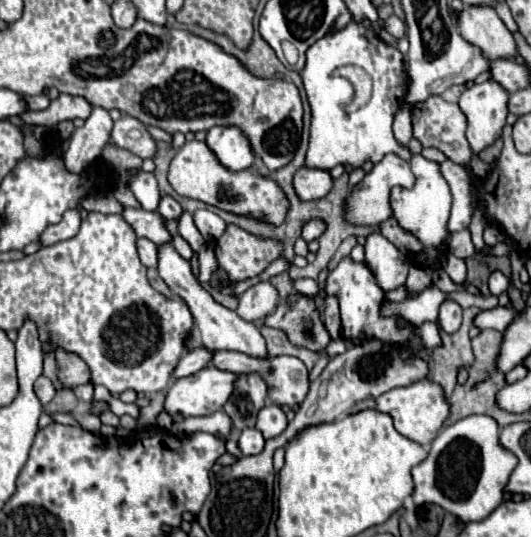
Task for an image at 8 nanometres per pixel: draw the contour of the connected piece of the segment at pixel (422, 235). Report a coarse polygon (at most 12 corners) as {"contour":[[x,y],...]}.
{"contour":[[416,154],[416,184],[390,192],[398,226],[424,246],[434,266],[450,232],[452,194],[440,164]]}

